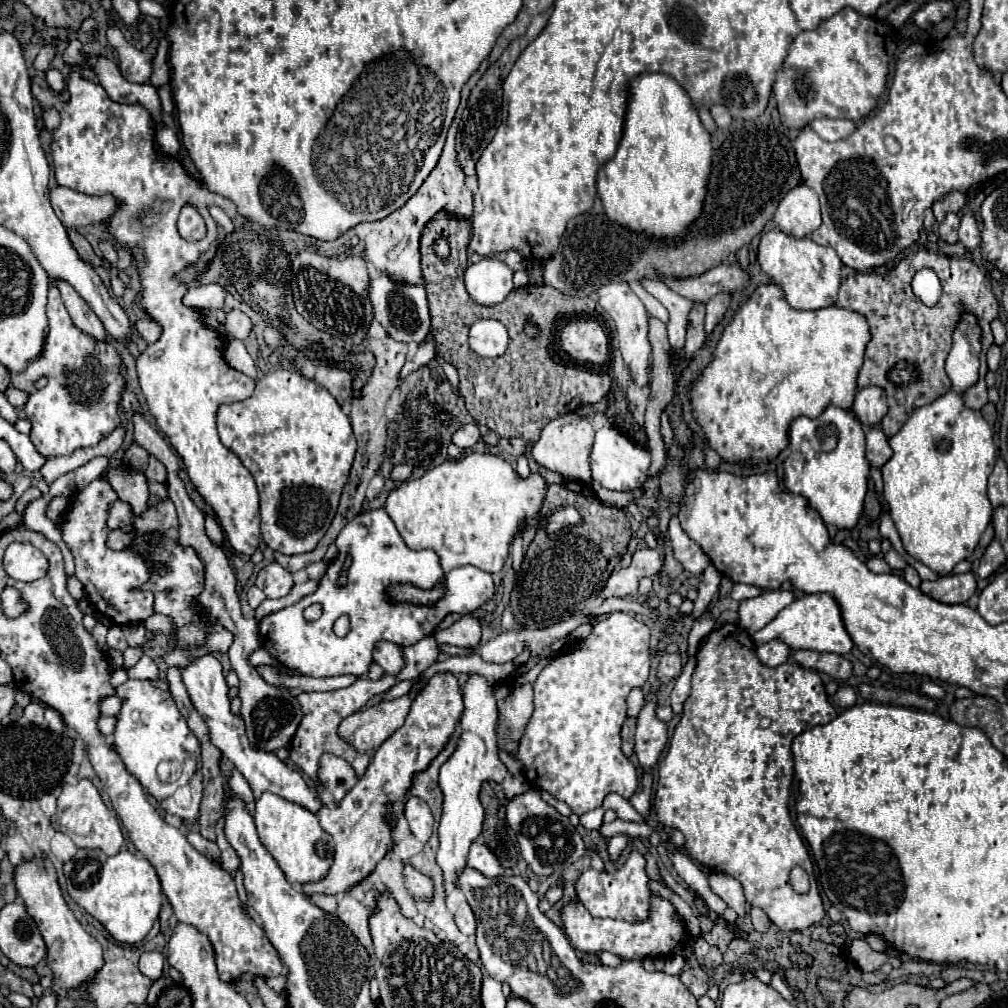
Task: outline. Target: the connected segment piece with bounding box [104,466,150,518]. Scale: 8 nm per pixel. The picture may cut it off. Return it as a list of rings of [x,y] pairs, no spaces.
[[[110,468],[104,472],[108,482],[112,484],[112,488],[118,492],[120,500],[126,502],[134,516],[140,518],[144,516],[144,512],[148,510],[148,498],[150,498],[150,492],[148,492],[148,480],[142,472],[136,472],[130,468]]]

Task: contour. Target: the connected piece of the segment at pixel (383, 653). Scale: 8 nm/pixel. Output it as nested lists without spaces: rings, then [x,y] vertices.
[[[378,642],[374,646],[374,662],[378,662],[384,668],[384,672],[398,674],[404,666],[402,648],[396,646],[394,642]]]

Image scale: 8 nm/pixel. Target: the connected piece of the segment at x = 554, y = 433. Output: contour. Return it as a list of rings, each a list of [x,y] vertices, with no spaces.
[[[568,412],[566,416],[554,418],[540,434],[538,442],[532,448],[532,458],[554,472],[560,472],[568,480],[582,480],[592,482],[590,474],[590,452],[594,444],[594,428],[592,422],[586,416],[578,416],[574,412]]]

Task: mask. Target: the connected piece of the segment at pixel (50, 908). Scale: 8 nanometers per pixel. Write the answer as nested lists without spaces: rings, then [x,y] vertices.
[[[46,856],[22,860],[14,870],[14,886],[18,896],[24,900],[28,914],[34,918],[38,930],[42,932],[42,938],[48,948],[46,960],[54,972],[56,984],[60,988],[72,990],[78,984],[90,980],[96,974],[96,970],[104,964],[102,946],[82,928],[82,924],[74,918],[72,910],[68,908],[62,890],[58,886],[58,878],[52,862]]]

